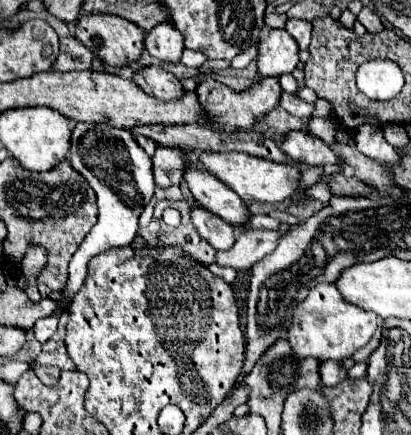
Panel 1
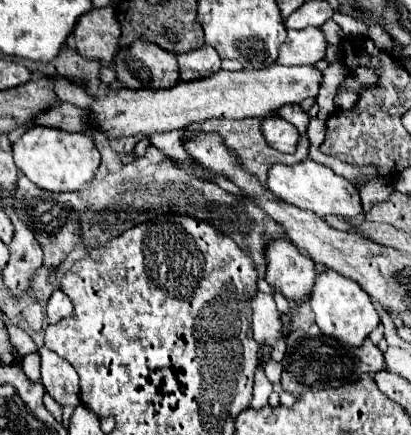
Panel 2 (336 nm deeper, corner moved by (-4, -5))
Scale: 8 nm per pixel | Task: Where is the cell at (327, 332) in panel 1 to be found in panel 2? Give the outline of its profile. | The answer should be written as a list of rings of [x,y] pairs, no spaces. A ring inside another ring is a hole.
[[[326,270],[316,276],[310,304],[316,314],[316,324],[320,326],[320,330],[350,346],[362,346],[362,342],[368,338],[368,334],[380,324],[380,316],[374,310],[370,296],[358,286],[358,282],[338,274],[334,270]]]

